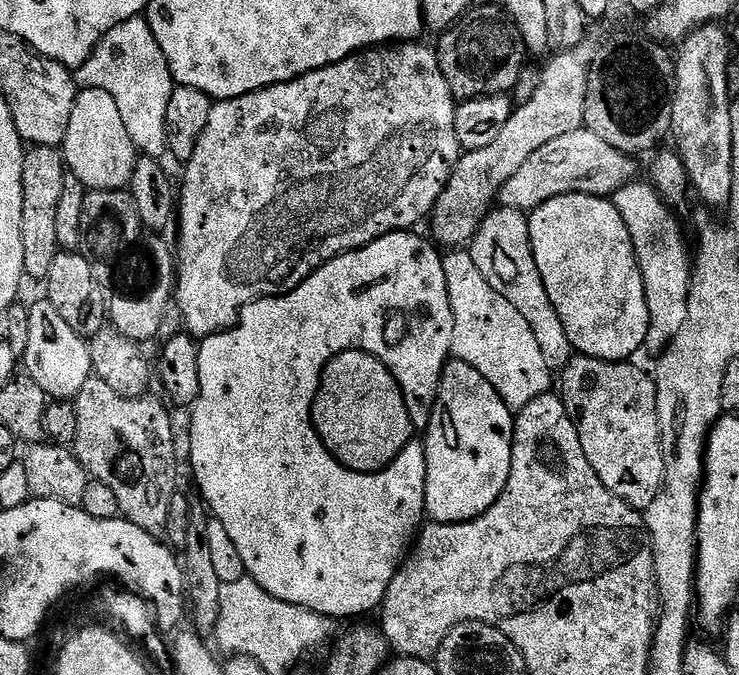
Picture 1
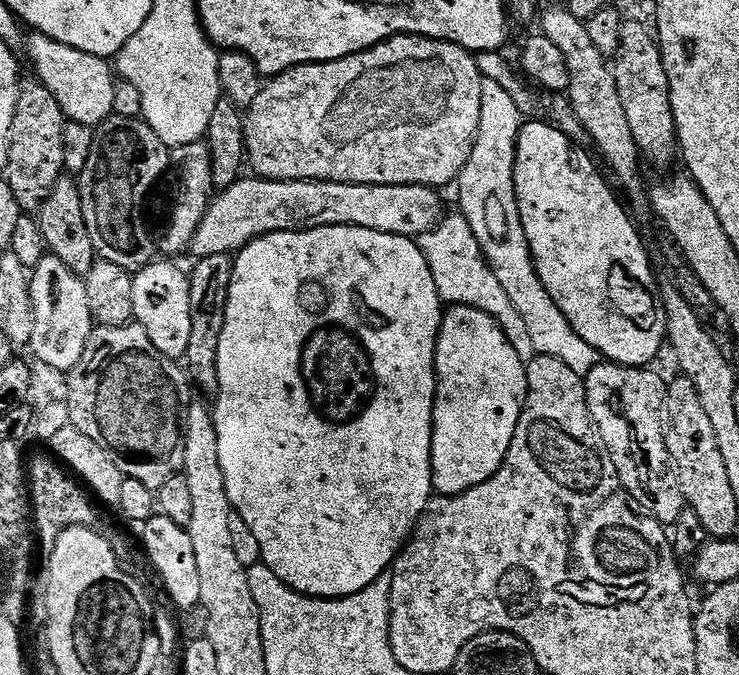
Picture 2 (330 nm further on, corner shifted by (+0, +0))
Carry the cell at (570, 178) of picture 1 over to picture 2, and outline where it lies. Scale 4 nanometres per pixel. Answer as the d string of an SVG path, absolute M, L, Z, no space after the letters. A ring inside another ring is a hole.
M249 176L238 179L228 188L219 191L209 203L202 222L192 239L191 255L200 259L211 254L231 255L250 241L276 232L304 231L322 226L362 226L366 230L378 230L382 234L418 238L431 232L440 223L446 209L440 205L441 193L421 184L406 186L378 186L377 184L347 184L333 180L266 180Z

